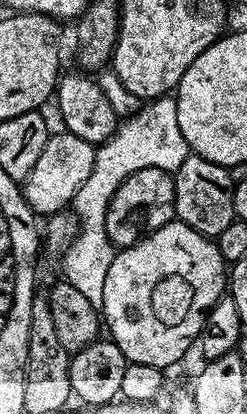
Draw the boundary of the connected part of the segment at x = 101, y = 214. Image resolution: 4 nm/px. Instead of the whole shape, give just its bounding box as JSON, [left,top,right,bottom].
[62,96,189,308]

